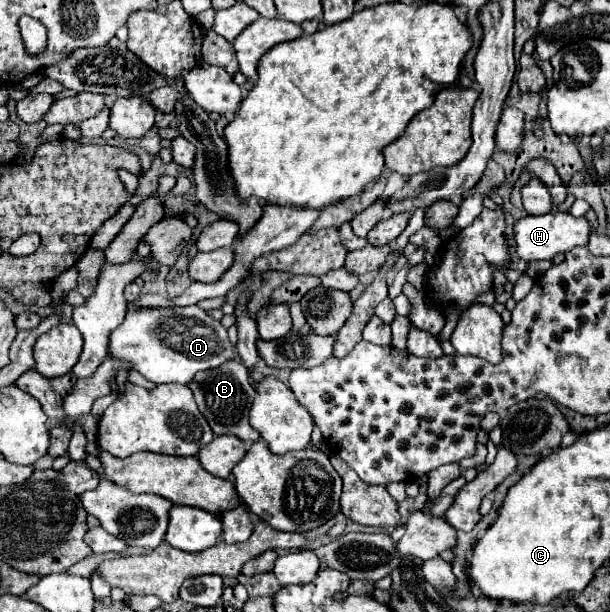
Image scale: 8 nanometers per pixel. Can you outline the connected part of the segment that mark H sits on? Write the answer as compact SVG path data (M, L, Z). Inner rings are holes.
M552 211L546 215L526 215L514 223L514 243L516 243L516 253L524 261L532 259L554 259L558 253L568 253L576 245L586 245L590 227L584 217L574 217L570 213L562 211Z

